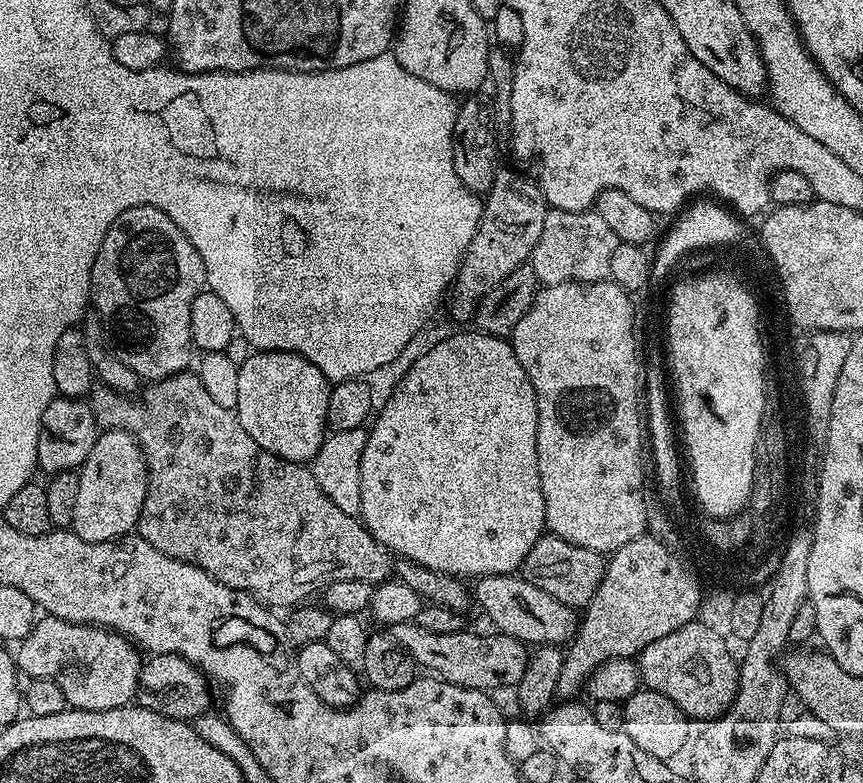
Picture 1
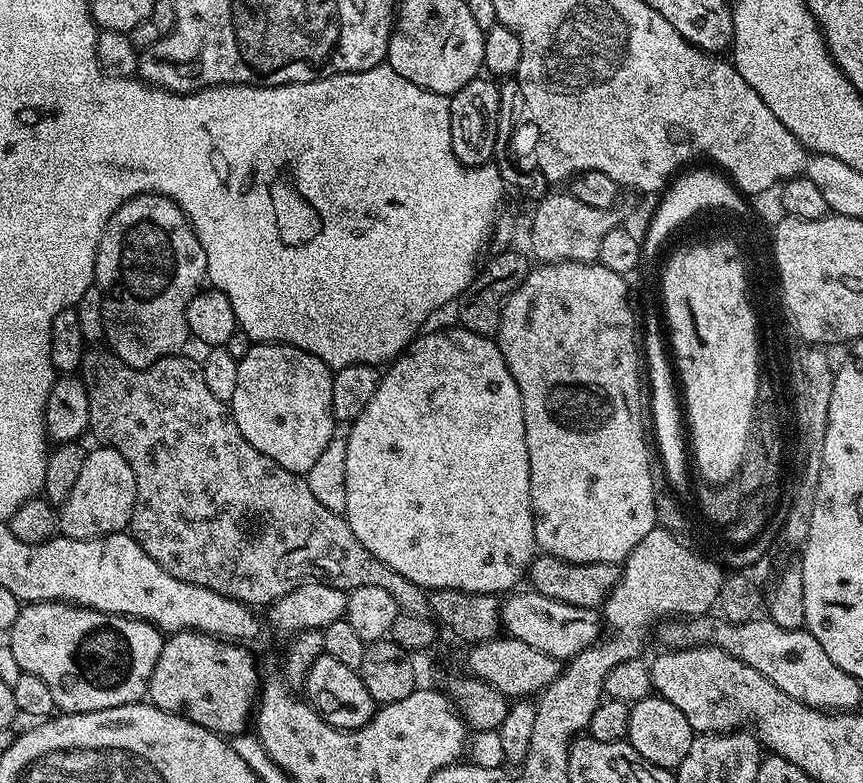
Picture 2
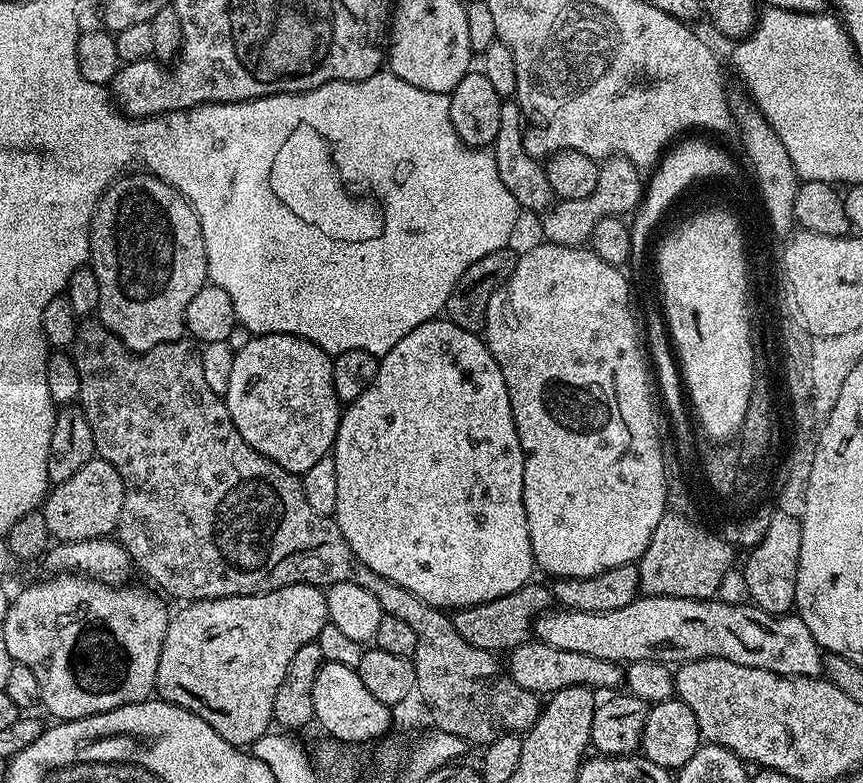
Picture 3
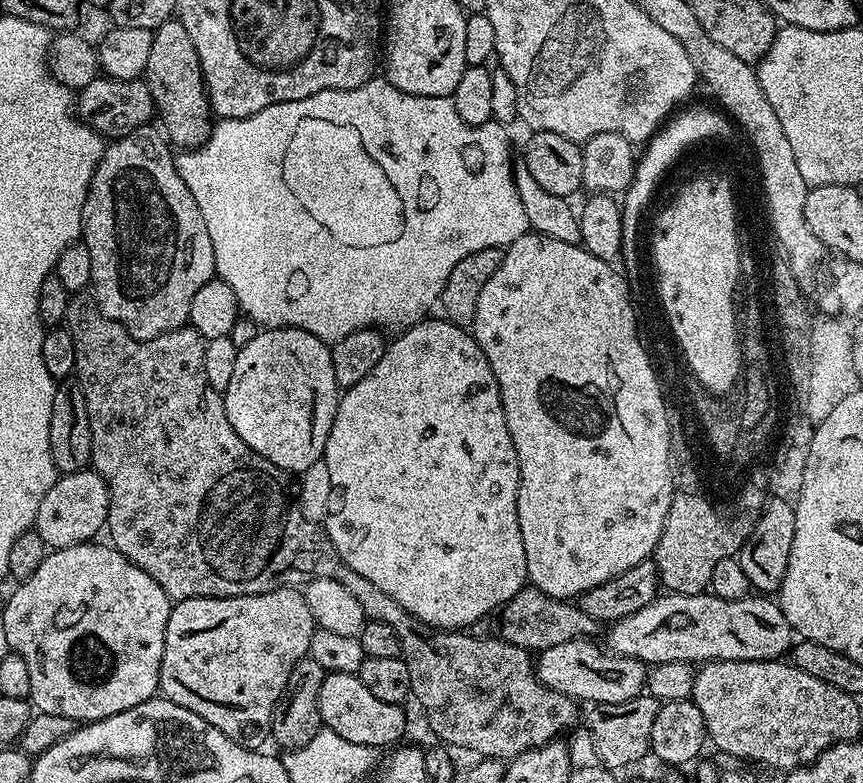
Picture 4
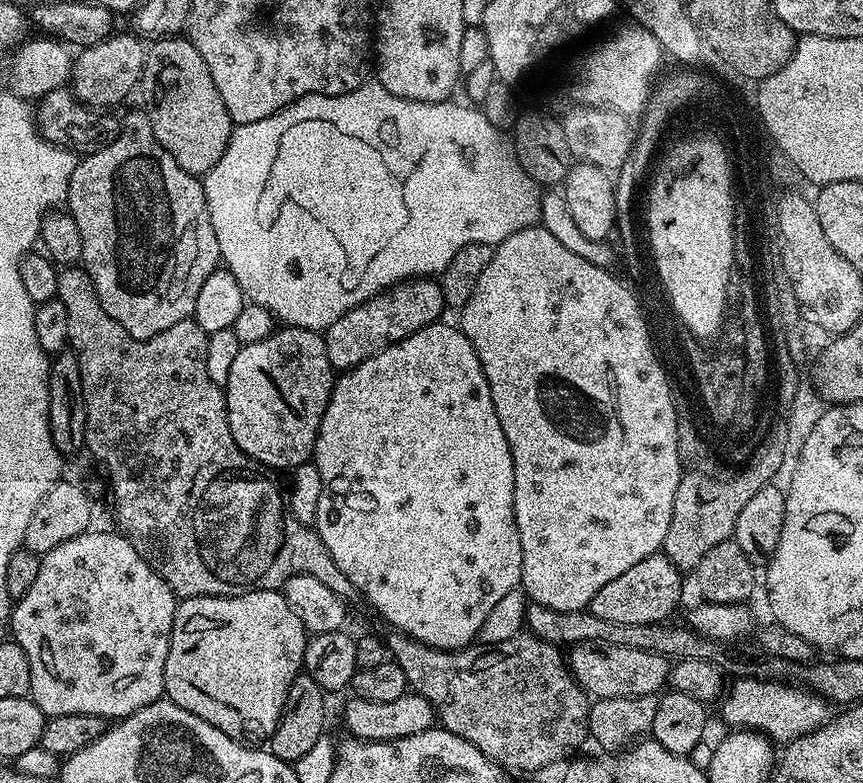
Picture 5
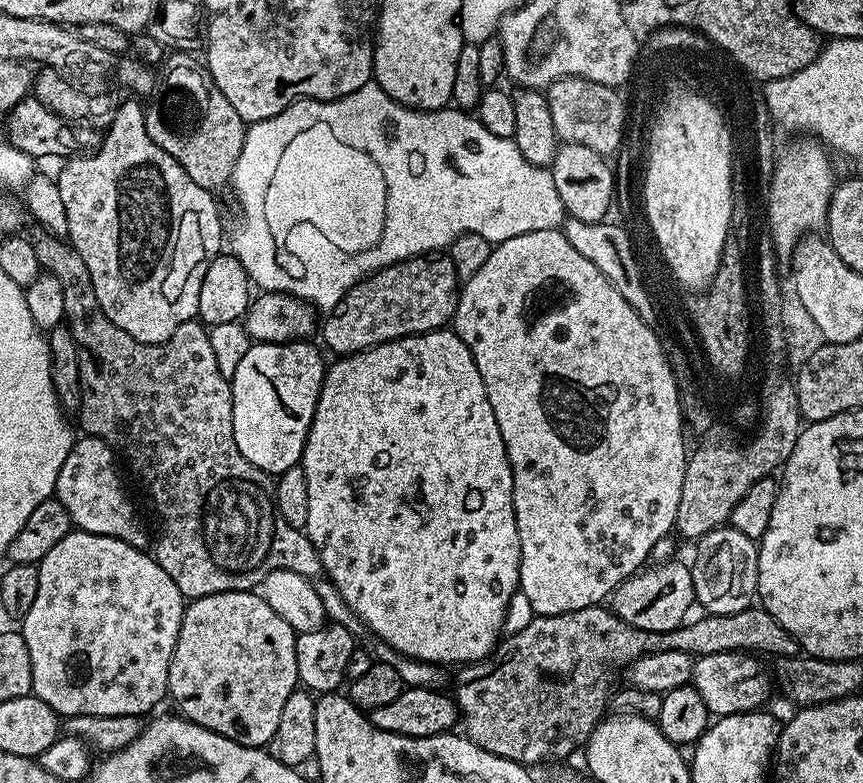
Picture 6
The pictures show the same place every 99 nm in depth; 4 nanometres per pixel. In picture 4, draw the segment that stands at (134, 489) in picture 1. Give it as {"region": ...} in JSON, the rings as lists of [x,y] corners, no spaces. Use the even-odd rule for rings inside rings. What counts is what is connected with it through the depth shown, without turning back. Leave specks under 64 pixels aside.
{"region":[[[95,470],[66,472],[46,490],[46,498],[42,498],[42,506],[38,506],[34,530],[49,550],[87,544],[105,531],[109,510],[108,487]]]}

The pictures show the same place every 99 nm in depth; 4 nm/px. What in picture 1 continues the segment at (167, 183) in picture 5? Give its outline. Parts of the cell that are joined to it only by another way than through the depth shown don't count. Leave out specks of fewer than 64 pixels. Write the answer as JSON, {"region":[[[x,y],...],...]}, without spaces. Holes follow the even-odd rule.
{"region":[[[147,204],[146,206],[138,206],[137,208],[126,210],[110,226],[110,230],[98,250],[96,261],[92,267],[92,294],[90,300],[94,305],[95,311],[99,312],[101,317],[108,318],[108,316],[113,316],[120,323],[110,328],[110,340],[116,351],[120,353],[122,363],[130,366],[130,370],[134,370],[134,374],[139,376],[141,381],[155,382],[157,380],[164,380],[167,376],[183,372],[191,365],[188,363],[192,360],[194,345],[192,335],[190,334],[190,306],[194,306],[194,298],[200,292],[205,291],[205,288],[204,263],[198,254],[198,250],[194,250],[190,238],[186,238],[186,234],[182,230],[178,230],[178,226],[174,226],[172,219],[166,214],[162,214],[162,210]]]}

